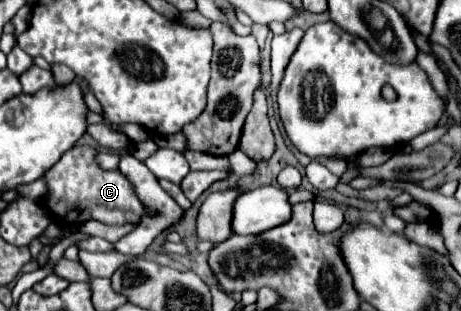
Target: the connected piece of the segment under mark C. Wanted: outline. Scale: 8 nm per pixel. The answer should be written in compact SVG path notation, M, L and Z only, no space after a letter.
M75 146L61 156L61 160L45 172L47 180L47 196L43 196L43 206L49 208L53 220L61 226L79 226L87 220L99 220L103 224L141 224L145 216L155 214L145 208L145 204L137 198L133 184L115 170L103 170L97 162L97 150L93 146Z

